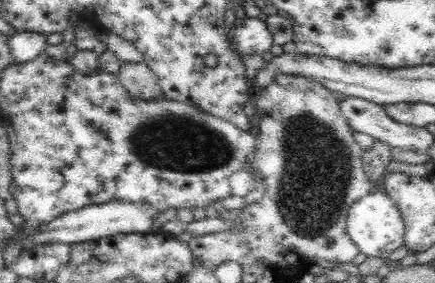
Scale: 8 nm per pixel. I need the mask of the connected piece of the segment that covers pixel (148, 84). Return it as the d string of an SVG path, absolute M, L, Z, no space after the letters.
M124 61L116 74L128 93L138 99L152 99L164 96L159 79L146 65Z

